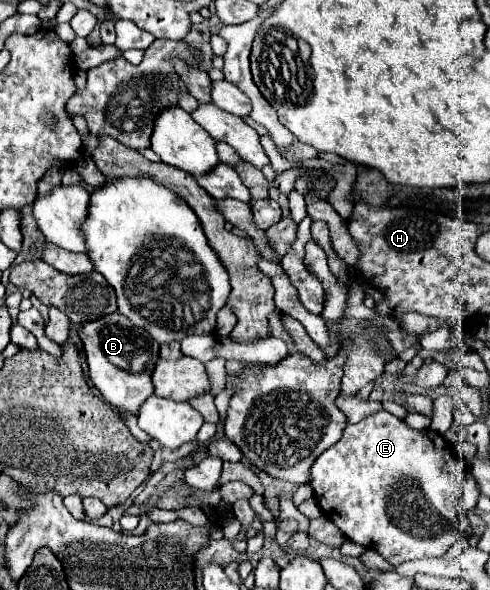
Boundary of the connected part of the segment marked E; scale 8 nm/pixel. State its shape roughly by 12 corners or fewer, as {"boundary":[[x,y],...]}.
{"boundary":[[381,410],[307,484],[345,538],[389,564],[471,528],[463,460]]}

